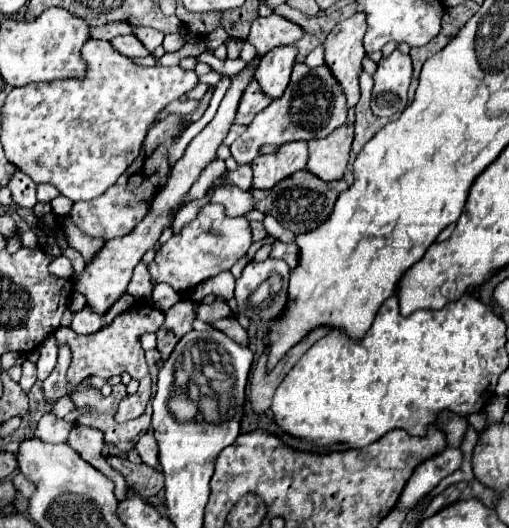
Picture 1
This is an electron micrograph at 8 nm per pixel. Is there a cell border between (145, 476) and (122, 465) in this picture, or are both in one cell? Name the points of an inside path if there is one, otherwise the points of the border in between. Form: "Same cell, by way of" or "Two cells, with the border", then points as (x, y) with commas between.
Same cell, by way of (134, 467)

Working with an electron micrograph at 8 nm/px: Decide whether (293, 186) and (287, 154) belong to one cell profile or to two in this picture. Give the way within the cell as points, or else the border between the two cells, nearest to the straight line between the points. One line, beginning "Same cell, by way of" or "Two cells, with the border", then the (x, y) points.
Two cells, with the border (251, 188), (260, 188), (261, 190), (272, 189), (282, 179), (296, 174), (296, 171), (305, 169)

